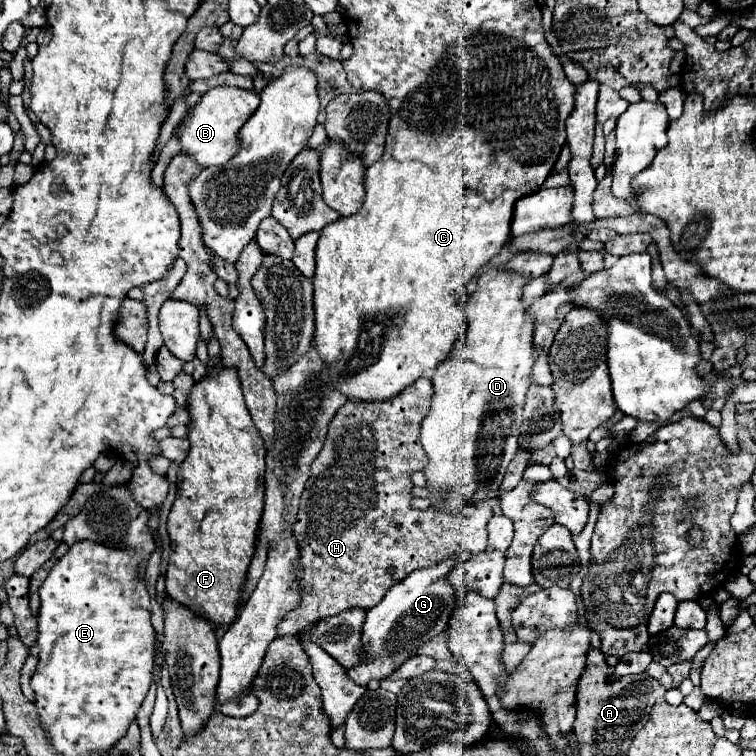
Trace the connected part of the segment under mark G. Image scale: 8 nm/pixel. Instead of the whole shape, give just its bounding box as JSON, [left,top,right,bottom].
[347,557,459,685]

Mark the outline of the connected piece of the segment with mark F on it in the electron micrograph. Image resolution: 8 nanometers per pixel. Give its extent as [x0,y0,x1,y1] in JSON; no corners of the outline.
[165,363,265,625]

